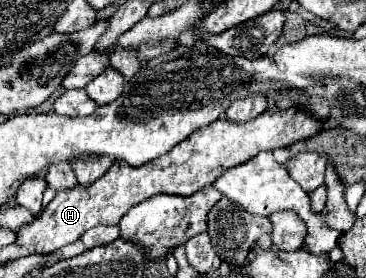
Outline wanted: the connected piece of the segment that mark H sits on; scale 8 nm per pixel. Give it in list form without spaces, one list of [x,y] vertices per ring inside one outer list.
[[[267,108],[259,118],[241,124],[231,124],[225,118],[219,118],[207,128],[189,134],[183,142],[179,142],[179,146],[173,146],[167,154],[139,168],[131,168],[125,162],[115,162],[111,170],[89,188],[75,186],[71,190],[57,192],[57,196],[43,212],[33,218],[33,222],[17,230],[17,244],[31,244],[33,252],[51,254],[53,250],[79,240],[87,230],[95,226],[119,224],[121,216],[141,200],[147,200],[155,194],[191,196],[197,190],[211,186],[223,170],[237,166],[239,162],[247,162],[263,150],[273,152],[277,148],[289,148],[299,140],[307,140],[317,134],[321,126],[323,124],[317,118],[309,118],[297,110],[281,112],[275,108]]]

